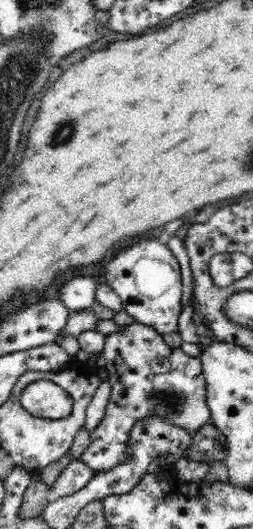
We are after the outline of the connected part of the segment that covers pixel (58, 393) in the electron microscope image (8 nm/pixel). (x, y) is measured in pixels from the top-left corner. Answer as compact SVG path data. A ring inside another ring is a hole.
M46 379L29 383L20 401L30 415L44 419L66 419L71 416L74 405L67 390Z

